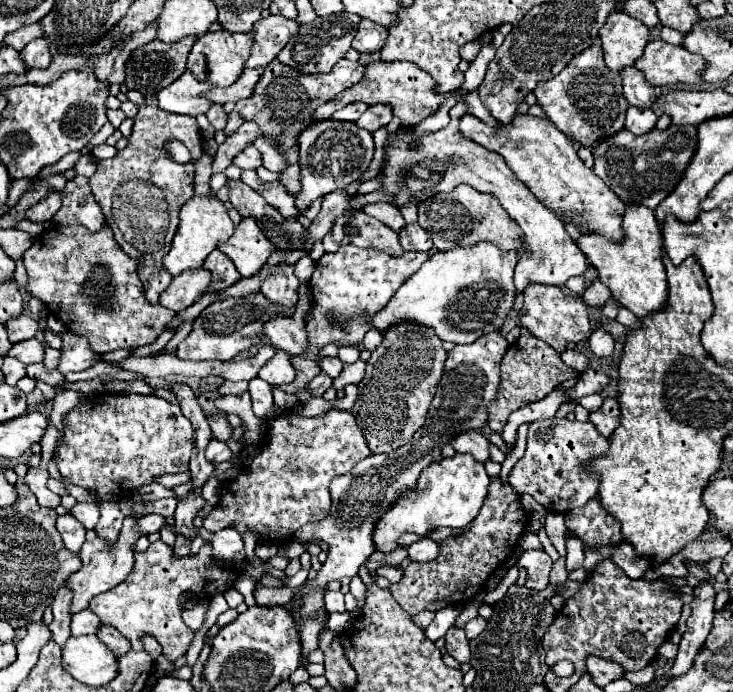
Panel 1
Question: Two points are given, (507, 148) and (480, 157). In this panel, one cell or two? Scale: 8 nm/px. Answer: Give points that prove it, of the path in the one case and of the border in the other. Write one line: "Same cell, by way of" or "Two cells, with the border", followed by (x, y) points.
Two cells, with the border (463, 136), (465, 136), (465, 139), (473, 140), (475, 143), (486, 147), (489, 151), (497, 152), (505, 159), (516, 175)

